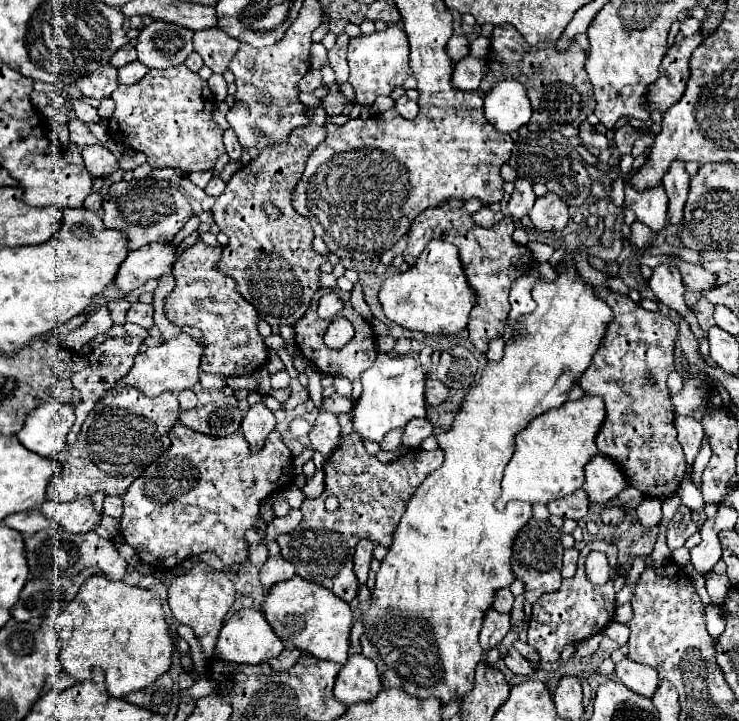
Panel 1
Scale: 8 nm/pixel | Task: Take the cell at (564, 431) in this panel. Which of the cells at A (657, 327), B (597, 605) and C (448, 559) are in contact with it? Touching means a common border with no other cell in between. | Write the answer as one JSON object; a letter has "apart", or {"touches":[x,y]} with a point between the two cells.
{"A":{"touches":[604,417]},"B":"apart","C":{"touches":[510,459]}}

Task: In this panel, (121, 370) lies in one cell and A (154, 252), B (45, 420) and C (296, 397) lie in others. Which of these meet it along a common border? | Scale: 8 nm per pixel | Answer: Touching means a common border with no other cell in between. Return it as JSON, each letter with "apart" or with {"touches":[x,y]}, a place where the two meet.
{"A":"apart","B":{"touches":[72,426]},"C":"apart"}

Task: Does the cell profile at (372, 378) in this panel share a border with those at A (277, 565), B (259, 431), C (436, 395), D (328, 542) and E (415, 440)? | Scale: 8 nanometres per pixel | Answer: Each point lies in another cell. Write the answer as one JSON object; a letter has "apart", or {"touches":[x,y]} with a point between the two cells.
{"A":"apart","B":"apart","C":{"touches":[424,390]},"D":{"touches":[358,436]},"E":{"touches":[413,418]}}

